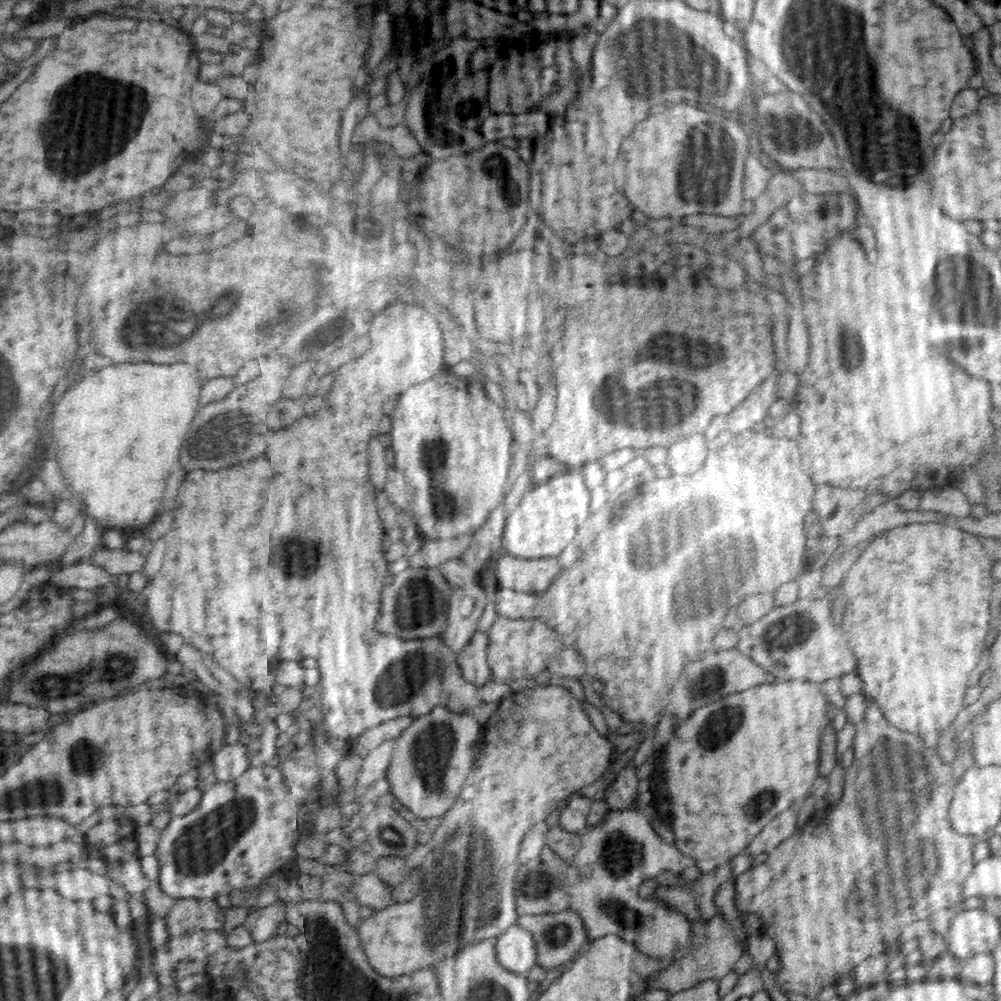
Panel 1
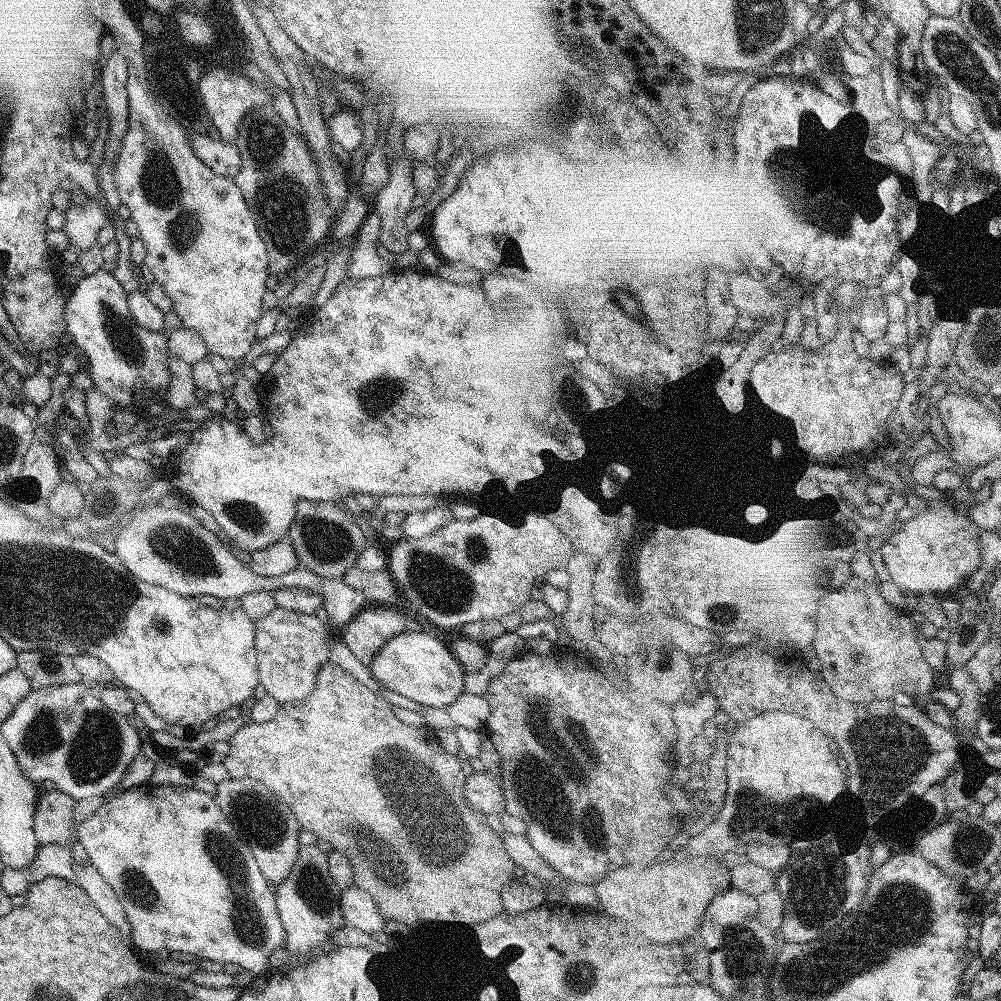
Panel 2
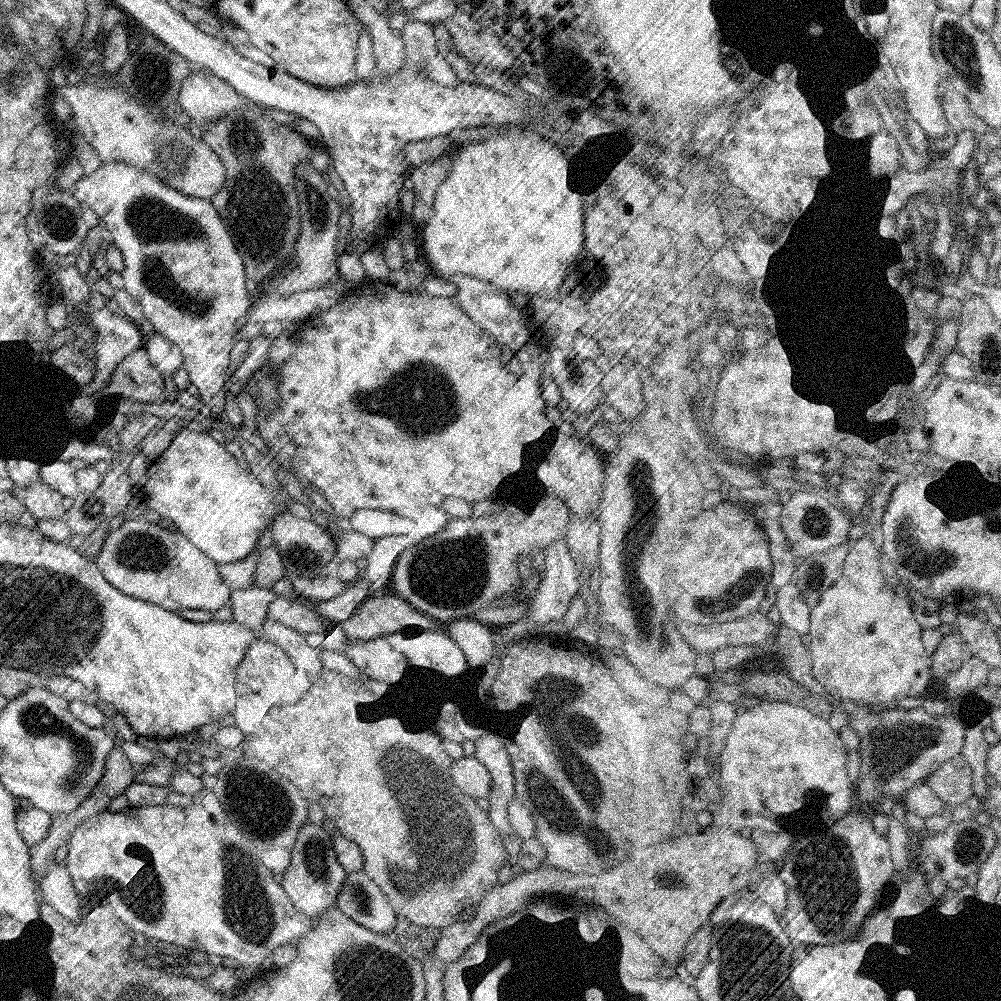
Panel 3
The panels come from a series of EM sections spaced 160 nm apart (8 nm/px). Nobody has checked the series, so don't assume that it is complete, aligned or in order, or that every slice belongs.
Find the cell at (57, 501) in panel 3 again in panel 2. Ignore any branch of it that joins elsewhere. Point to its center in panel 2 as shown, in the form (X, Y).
(67, 502)

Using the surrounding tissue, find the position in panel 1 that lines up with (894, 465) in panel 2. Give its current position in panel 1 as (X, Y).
(364, 35)

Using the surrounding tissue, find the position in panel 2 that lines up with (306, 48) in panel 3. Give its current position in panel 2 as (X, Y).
(325, 26)

